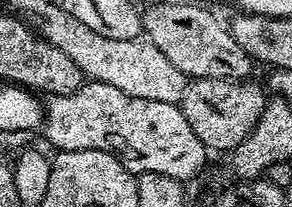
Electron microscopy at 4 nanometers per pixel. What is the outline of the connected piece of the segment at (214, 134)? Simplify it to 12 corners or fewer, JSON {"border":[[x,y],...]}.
{"border":[[189,80],[178,104],[205,149],[231,151],[260,122],[248,81]]}

